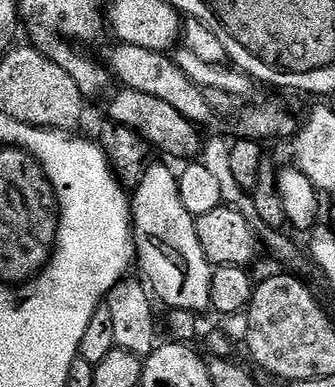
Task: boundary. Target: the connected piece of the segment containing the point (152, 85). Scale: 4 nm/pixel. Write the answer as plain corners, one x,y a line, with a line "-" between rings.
120,43
109,53
106,66
111,78
115,82
117,79
121,88
138,93
150,93
150,97
158,97
158,101
166,101
166,105
178,109
178,113
182,113
182,117
186,117
193,125
199,125
213,118
213,113
203,97
204,88
190,81
180,67
176,66
175,60
163,51
151,51
142,49
138,45

